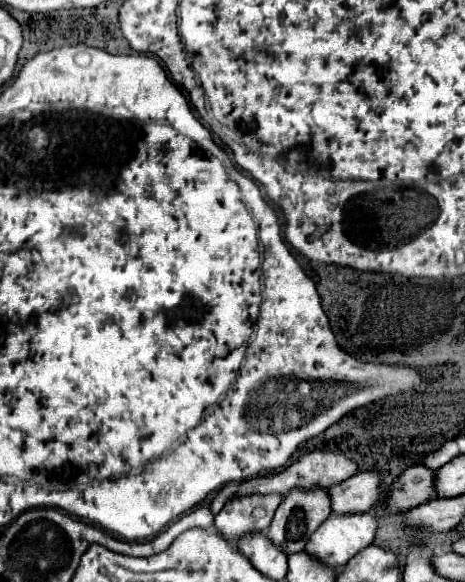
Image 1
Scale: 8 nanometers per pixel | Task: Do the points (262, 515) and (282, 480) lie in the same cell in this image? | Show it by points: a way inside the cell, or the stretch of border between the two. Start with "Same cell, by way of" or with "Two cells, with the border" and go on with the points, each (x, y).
Two cells, with the border (215, 516), (234, 497), (253, 494), (267, 495), (268, 493), (281, 493), (284, 496)

